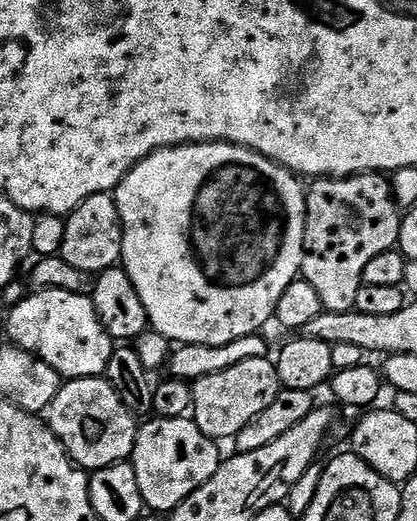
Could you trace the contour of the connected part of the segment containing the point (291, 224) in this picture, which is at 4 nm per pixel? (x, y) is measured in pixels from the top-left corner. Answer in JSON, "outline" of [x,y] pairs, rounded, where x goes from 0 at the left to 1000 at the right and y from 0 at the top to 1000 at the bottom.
{"outline":[[[453,273],[444,280],[408,280],[393,288],[369,288],[357,301],[343,303],[300,336],[271,367],[285,420],[295,432],[293,516],[302,518],[348,599],[360,631],[374,633],[415,660],[460,664],[528,664],[559,653],[578,653],[600,641],[619,641],[659,608],[664,576],[674,576],[683,553],[703,545],[727,518],[727,463],[736,428],[736,374],[719,344],[652,303],[600,288],[595,280],[564,280],[554,273]]]}

